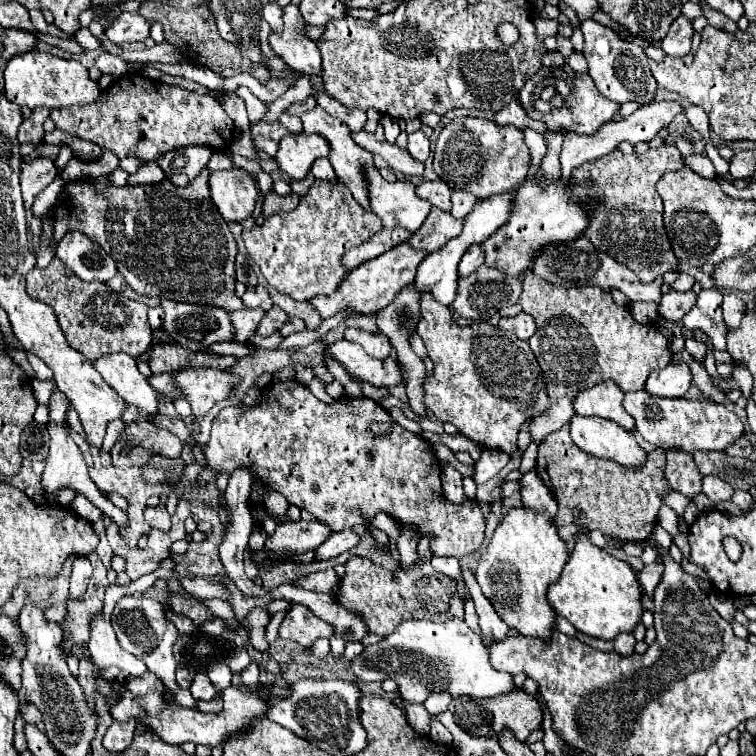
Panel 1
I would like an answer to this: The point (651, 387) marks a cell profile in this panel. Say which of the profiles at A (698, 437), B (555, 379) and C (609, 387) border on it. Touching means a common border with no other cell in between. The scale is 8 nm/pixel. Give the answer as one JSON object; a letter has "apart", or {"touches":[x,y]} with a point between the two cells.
{"A":{"touches":[661,396]},"B":{"touches":[650,373]},"C":"apart"}

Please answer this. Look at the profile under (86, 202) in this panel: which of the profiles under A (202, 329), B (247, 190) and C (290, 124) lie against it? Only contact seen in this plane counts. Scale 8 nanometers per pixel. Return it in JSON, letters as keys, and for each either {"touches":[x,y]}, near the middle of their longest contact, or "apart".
{"A":{"touches":[197,304]},"B":{"touches":[213,202]},"C":"apart"}

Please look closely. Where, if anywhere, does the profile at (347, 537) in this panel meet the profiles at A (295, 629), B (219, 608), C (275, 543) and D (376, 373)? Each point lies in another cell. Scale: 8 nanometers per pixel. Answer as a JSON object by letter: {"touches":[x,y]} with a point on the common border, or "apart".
{"A":"apart","B":"apart","C":{"touches":[324,542]},"D":"apart"}

